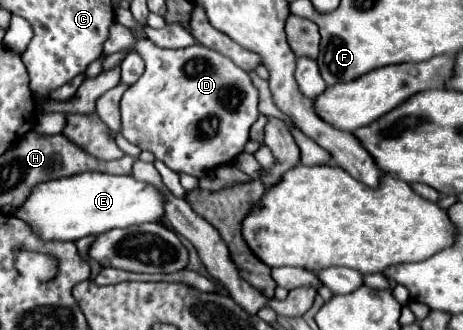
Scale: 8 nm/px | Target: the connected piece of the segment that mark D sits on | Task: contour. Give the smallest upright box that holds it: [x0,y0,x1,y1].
[104,23,260,177]

